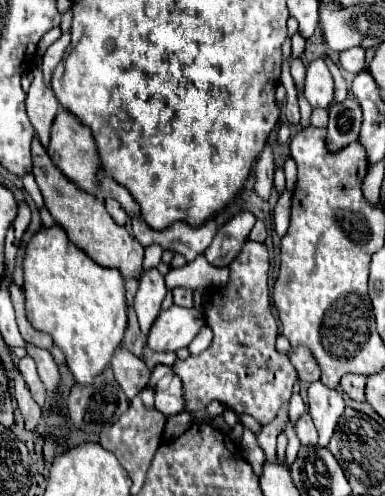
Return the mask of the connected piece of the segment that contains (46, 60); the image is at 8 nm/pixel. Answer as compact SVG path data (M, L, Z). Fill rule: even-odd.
M62 33L60 39L56 39L56 41L46 49L46 53L44 53L42 57L43 77L48 87L51 86L50 77L52 77L54 69L56 69L56 65L62 61L62 55L64 55L64 51L66 51L68 45L70 45L70 33Z

